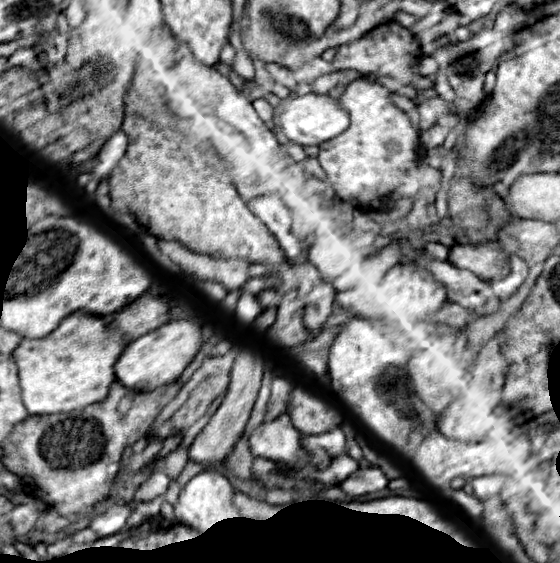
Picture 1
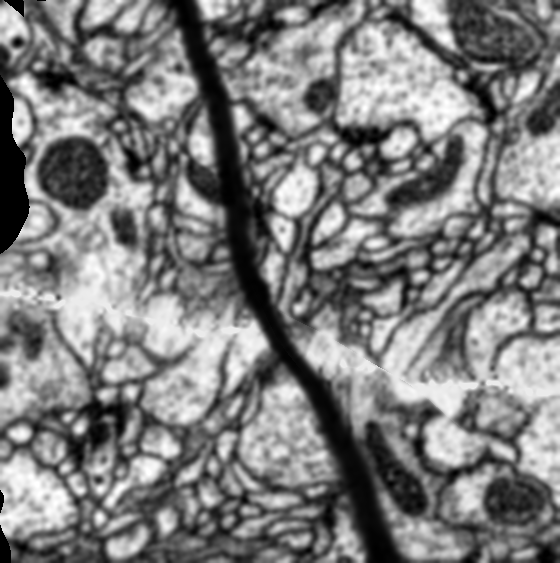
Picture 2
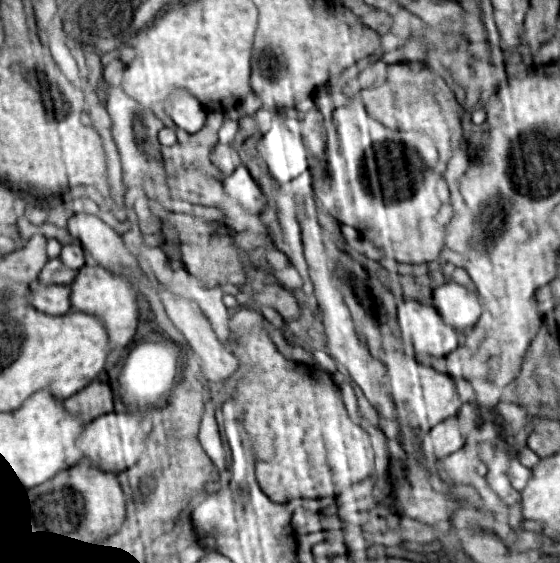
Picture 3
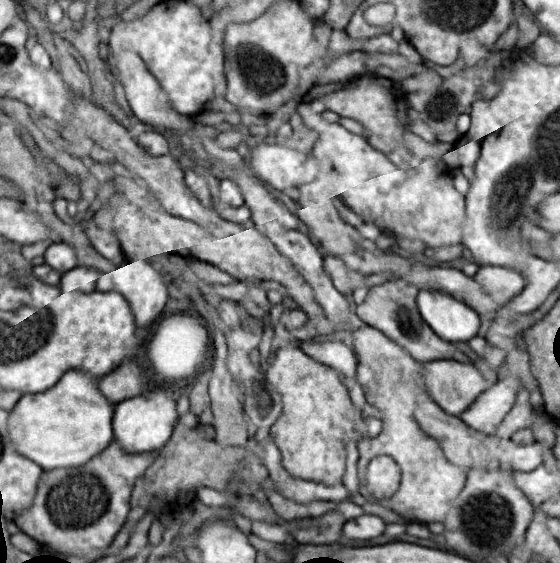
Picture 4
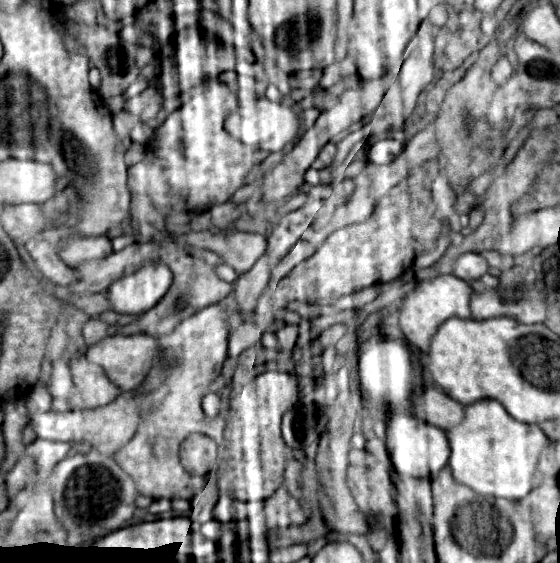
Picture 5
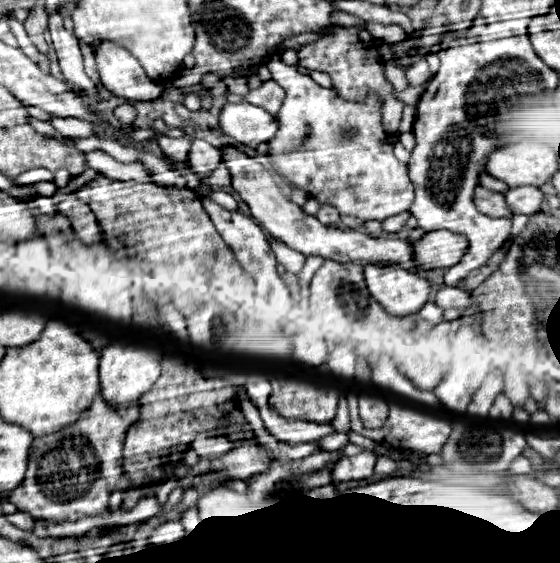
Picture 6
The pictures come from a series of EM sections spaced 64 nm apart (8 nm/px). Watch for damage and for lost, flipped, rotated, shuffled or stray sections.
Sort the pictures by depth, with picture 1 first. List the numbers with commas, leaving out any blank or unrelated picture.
1, 5, 4, 6, 3, 2

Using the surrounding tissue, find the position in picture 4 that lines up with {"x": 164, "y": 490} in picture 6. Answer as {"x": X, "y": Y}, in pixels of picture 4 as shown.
{"x": 171, "y": 532}

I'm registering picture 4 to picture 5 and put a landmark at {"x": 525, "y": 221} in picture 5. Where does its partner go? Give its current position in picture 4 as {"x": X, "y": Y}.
{"x": 10, "y": 208}

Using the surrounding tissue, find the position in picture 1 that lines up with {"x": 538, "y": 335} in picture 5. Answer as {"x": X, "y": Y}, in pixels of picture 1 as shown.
{"x": 52, "y": 228}

